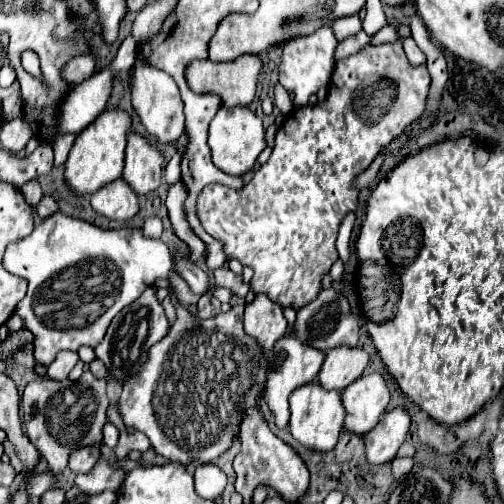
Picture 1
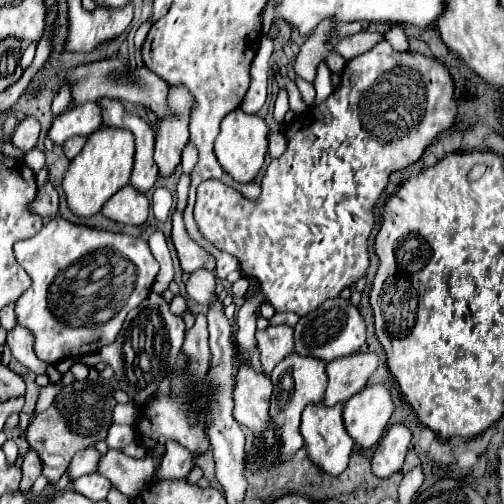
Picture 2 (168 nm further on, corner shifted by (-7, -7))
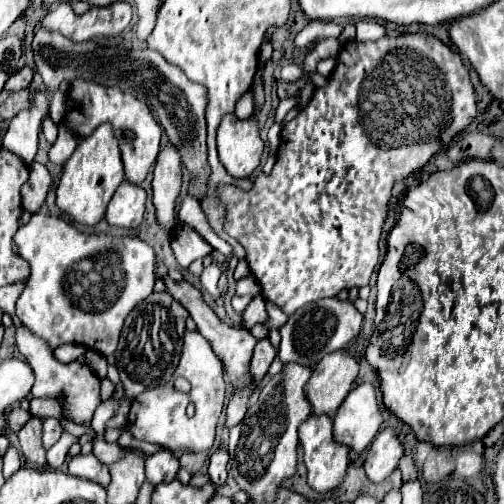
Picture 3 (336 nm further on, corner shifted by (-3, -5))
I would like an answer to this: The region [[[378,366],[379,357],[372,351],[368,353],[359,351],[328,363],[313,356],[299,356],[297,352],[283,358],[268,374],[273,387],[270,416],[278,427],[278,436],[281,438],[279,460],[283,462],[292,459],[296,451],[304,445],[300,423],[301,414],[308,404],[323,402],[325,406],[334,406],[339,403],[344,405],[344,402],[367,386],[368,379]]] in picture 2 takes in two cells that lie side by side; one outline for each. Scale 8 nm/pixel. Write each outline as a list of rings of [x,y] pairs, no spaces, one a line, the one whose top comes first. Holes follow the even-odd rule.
[[[359,351],[351,356],[336,358],[326,365],[327,388],[323,397],[325,406],[334,406],[350,400],[367,386],[368,379],[378,369],[379,357],[372,351]]]
[[[293,352],[268,374],[273,387],[270,416],[278,427],[278,436],[281,438],[279,460],[282,462],[292,459],[296,451],[304,445],[300,433],[301,414],[308,404],[323,402],[327,388],[326,365],[327,363],[313,356],[299,356],[297,352]]]

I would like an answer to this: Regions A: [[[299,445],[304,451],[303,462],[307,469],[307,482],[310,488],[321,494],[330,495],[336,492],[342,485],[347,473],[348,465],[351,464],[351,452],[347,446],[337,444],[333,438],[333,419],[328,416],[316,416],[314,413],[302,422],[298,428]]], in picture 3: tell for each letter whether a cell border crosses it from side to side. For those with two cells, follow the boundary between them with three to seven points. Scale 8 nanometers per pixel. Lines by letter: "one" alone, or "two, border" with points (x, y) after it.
A: one

